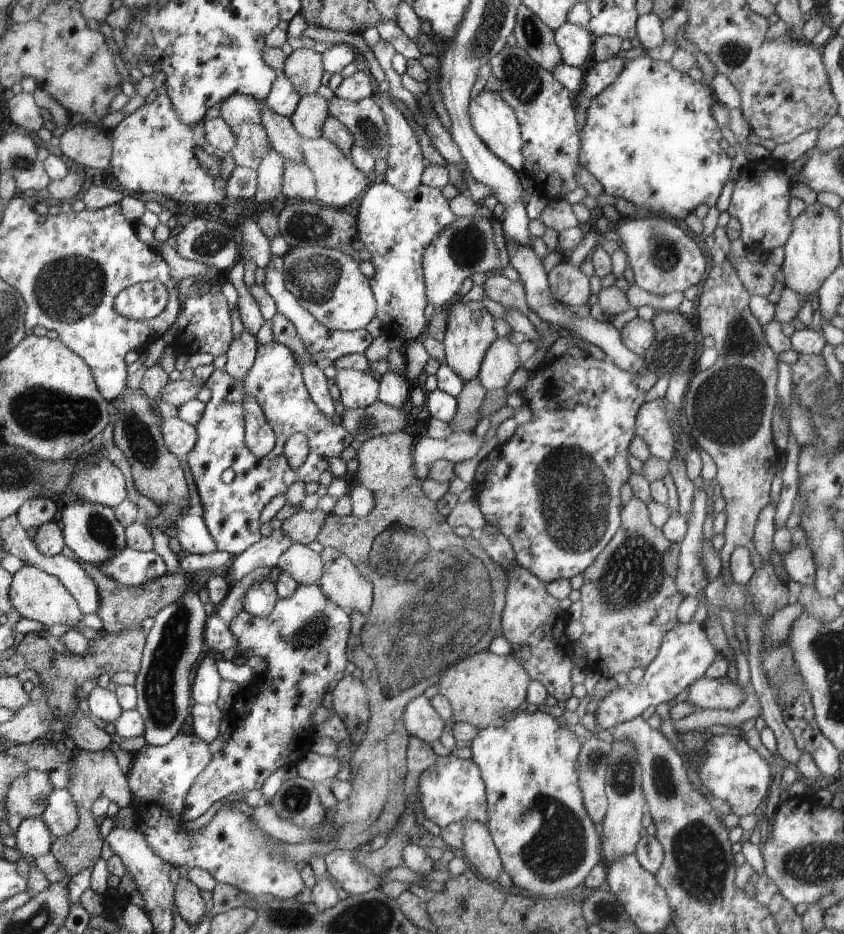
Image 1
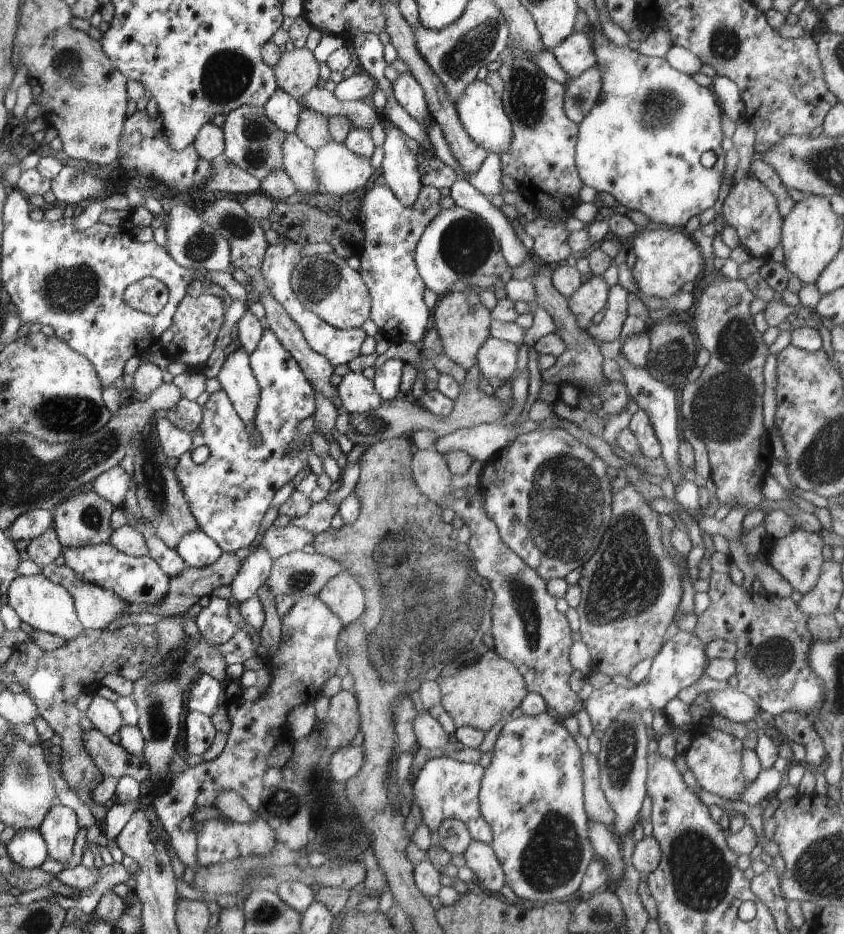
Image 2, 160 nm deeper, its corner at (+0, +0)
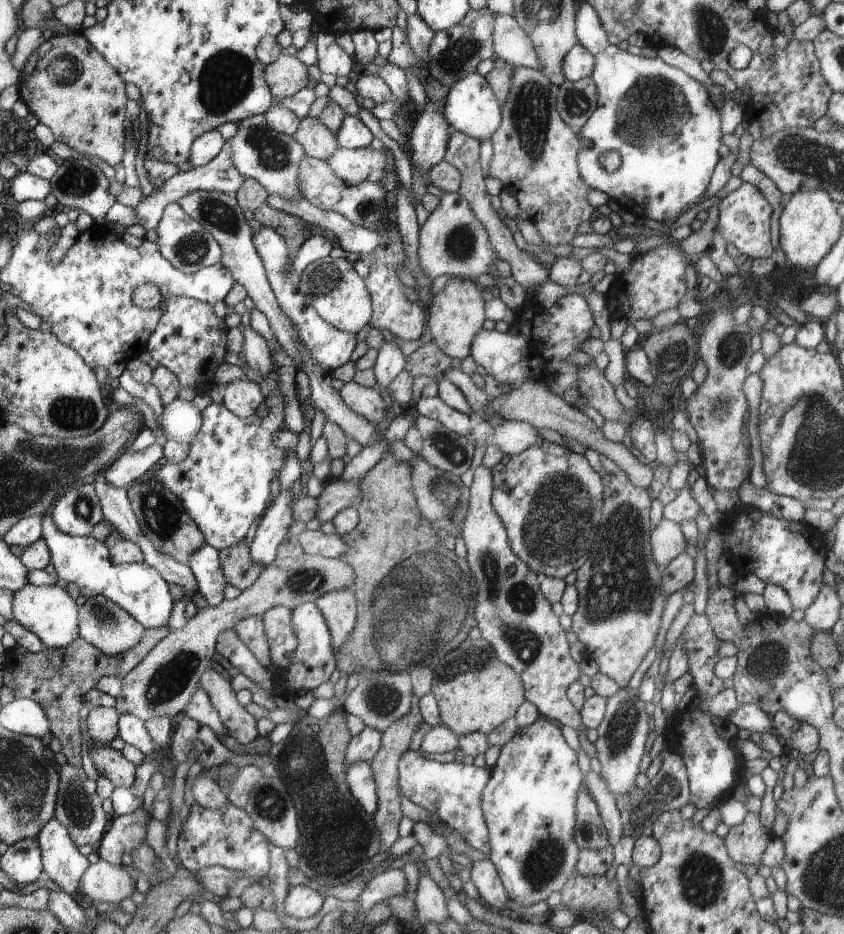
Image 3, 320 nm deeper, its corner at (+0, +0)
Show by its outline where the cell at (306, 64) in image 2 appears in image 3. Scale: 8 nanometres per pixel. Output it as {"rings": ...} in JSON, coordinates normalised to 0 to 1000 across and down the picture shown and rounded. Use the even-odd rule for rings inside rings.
{"rings":[[[332,59],[314,75],[314,84],[326,106],[345,104],[364,92],[365,73],[350,59]]]}

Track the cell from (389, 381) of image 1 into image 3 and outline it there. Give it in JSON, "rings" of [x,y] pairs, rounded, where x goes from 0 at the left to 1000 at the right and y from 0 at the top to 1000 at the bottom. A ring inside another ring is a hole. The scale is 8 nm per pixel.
{"rings":[[[455,365],[449,374],[442,392],[447,407],[445,413],[460,413],[476,399],[482,392],[482,383],[479,382],[474,370],[469,365]]]}

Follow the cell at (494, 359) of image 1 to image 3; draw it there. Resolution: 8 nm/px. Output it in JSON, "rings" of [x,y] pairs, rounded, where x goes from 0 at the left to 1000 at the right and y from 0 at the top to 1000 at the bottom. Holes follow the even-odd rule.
{"rings":[[[680,314],[666,317],[650,331],[633,323],[620,325],[613,334],[613,345],[601,354],[568,353],[559,365],[557,381],[592,410],[608,411],[614,415],[626,408],[646,409],[649,419],[690,440],[695,428],[686,416],[687,392],[673,385],[678,377],[687,375],[704,349],[697,323],[691,316]]]}

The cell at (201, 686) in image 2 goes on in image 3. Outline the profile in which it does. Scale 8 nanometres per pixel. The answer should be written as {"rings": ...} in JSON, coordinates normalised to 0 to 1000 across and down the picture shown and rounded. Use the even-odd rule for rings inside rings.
{"rings":[[[236,737],[225,746],[224,753],[217,761],[220,768],[239,774],[239,777],[249,778],[249,782],[252,782],[257,789],[269,786],[268,778],[242,738]]]}

